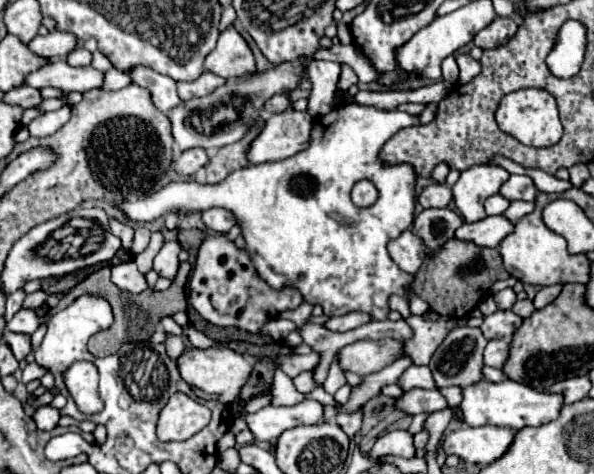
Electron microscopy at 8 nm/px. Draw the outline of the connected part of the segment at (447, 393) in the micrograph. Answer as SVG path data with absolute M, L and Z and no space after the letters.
M444 387L440 393L446 397L450 407L458 407L458 401L462 401L462 389L460 387Z

